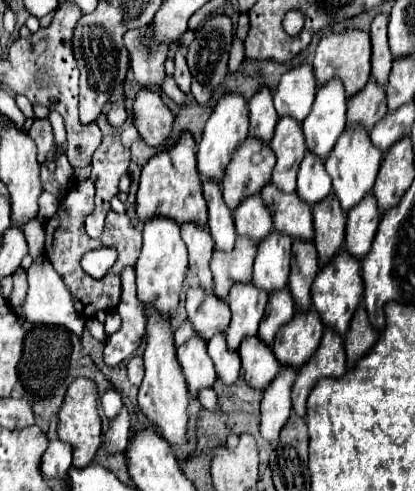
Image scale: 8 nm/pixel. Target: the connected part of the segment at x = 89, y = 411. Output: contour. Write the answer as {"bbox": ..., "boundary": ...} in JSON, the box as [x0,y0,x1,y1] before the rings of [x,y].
{"bbox":[58,377,102,467],"boundary":[[[76,377],[72,381],[72,385],[68,387],[66,395],[64,395],[64,403],[60,407],[60,413],[58,413],[58,437],[66,443],[72,445],[72,465],[74,467],[86,467],[96,451],[100,449],[102,445],[102,421],[100,421],[100,415],[98,415],[98,391],[96,391],[96,385],[86,379],[86,377]]]}

